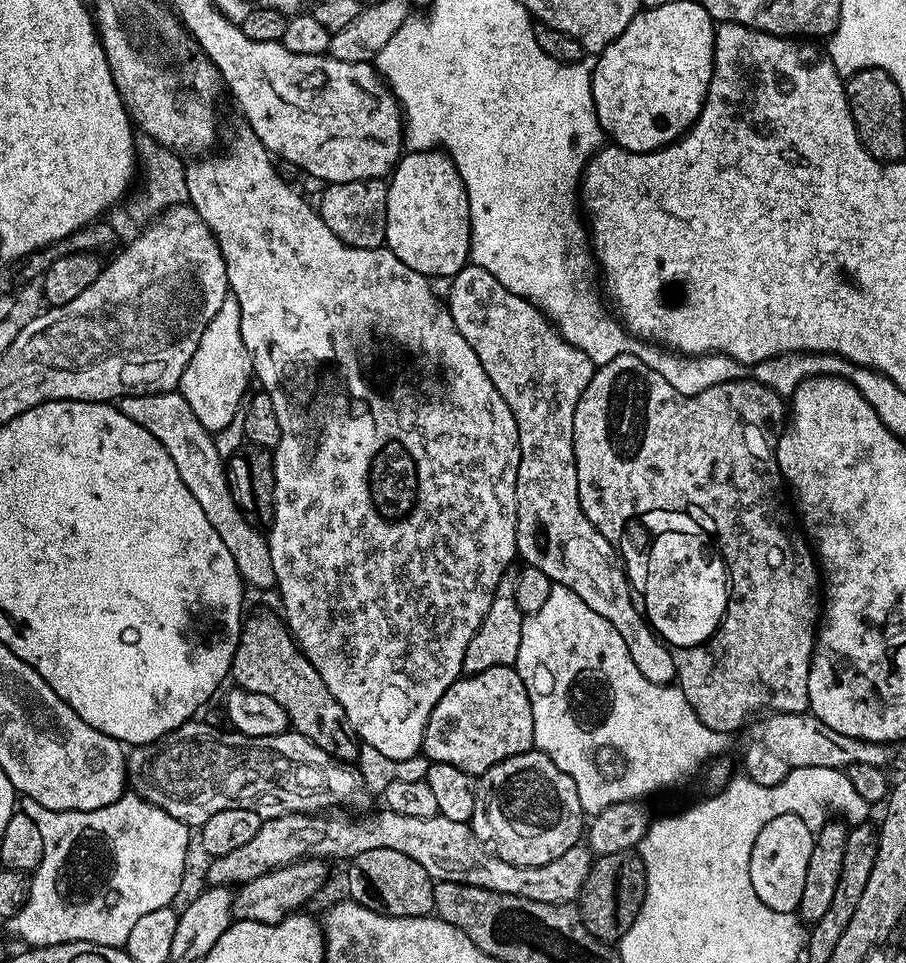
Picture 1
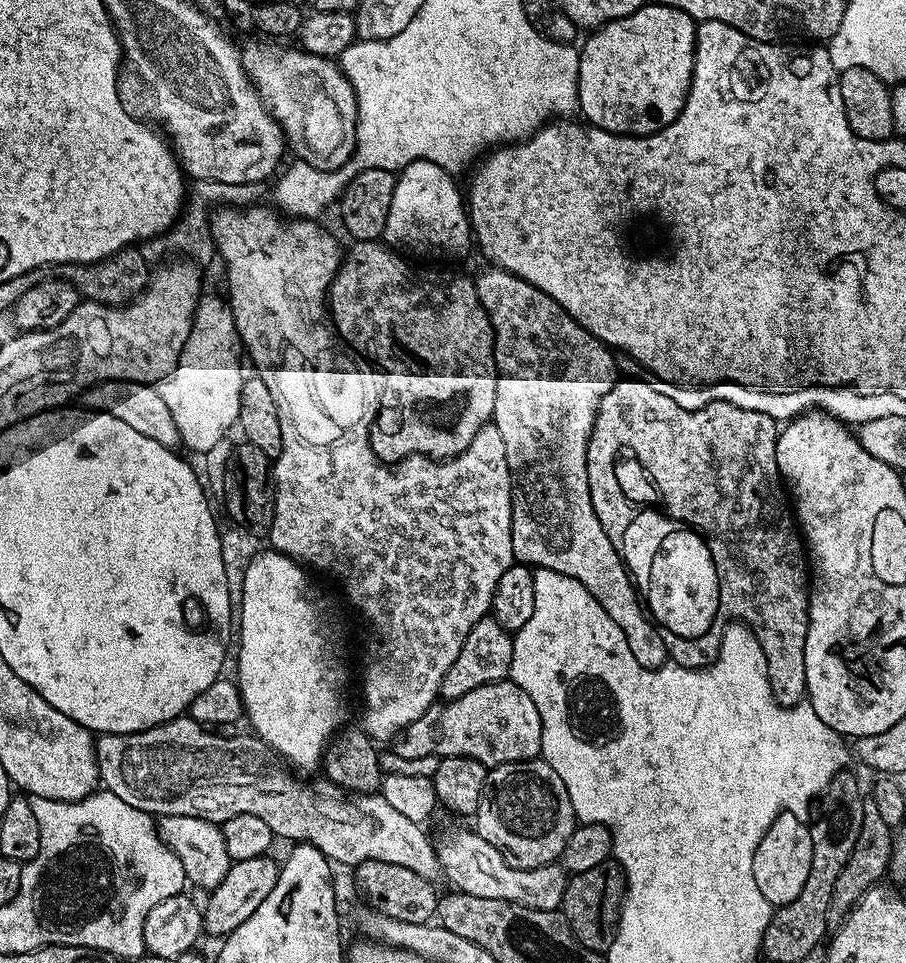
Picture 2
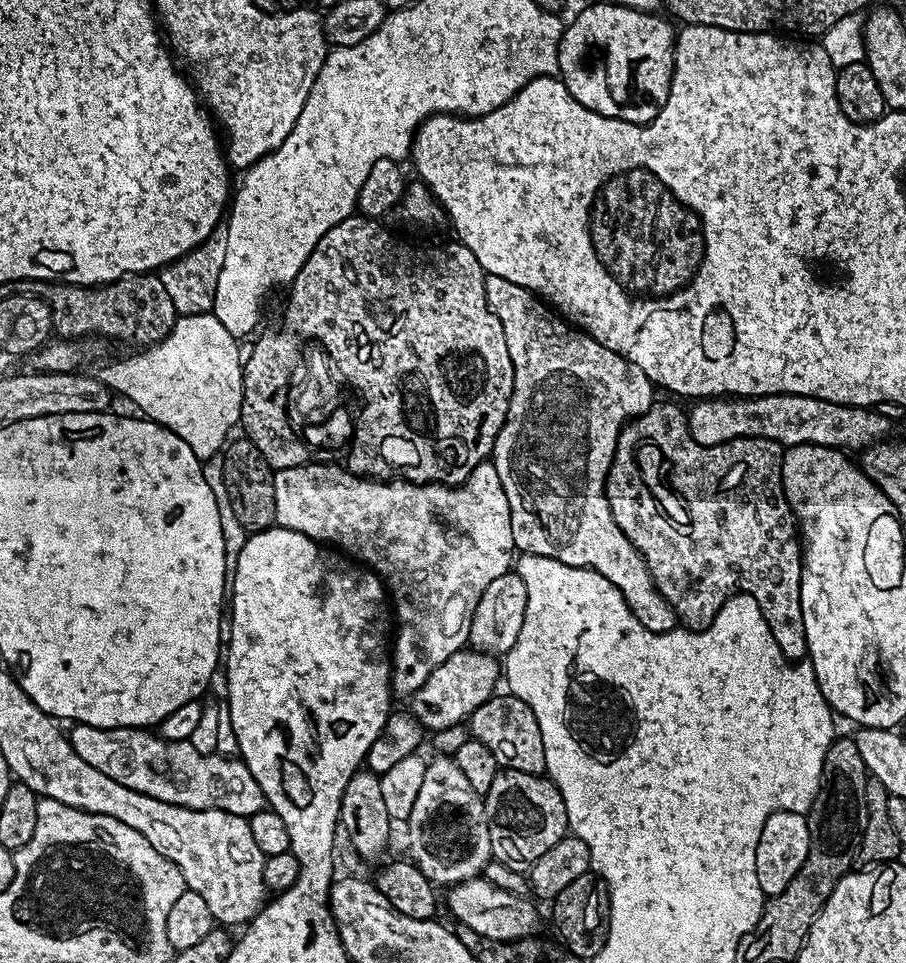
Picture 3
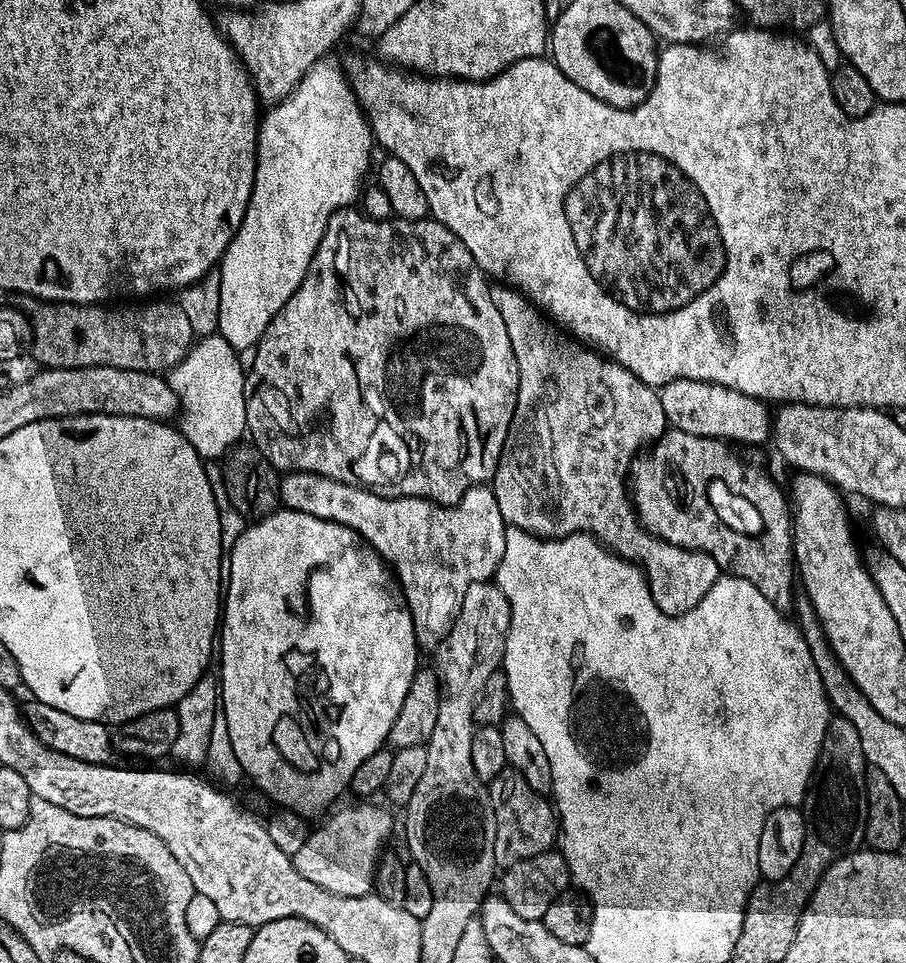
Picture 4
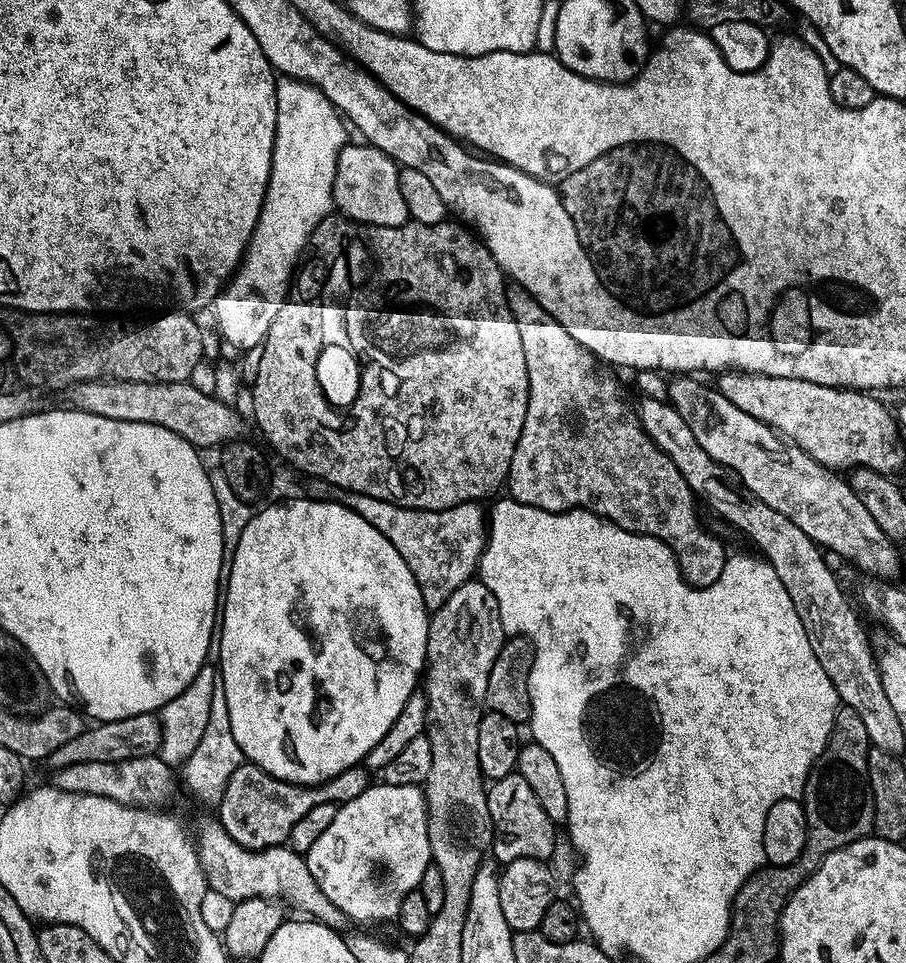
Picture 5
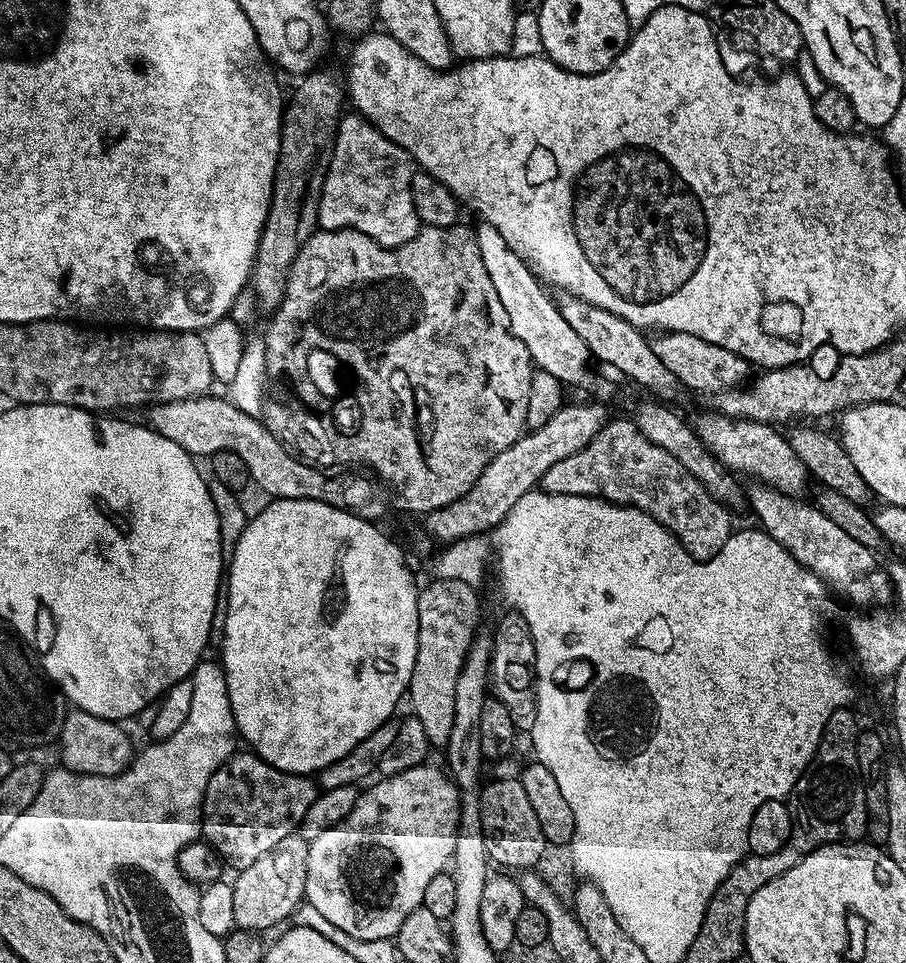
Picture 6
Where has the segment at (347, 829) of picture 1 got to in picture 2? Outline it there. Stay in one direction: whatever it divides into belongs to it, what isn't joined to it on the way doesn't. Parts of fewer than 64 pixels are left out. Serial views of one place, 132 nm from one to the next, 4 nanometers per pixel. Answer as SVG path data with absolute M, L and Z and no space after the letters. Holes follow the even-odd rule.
M474 830L460 832L453 840L444 840L441 843L439 841L436 857L440 859L443 875L446 877L446 880L448 876L449 882L452 883L449 885L455 891L474 894L478 898L498 898L499 900L518 902L538 910L557 911L563 905L564 891L570 879L569 873L565 872L559 863L543 864L537 868L515 868L510 866L503 854L494 846L490 846L490 842L486 842L486 838L482 838Z

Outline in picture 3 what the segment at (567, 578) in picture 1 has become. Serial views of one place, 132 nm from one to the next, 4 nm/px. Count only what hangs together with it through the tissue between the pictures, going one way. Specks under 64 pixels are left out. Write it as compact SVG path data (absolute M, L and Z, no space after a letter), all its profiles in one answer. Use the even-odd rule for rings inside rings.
M485 275L484 285L486 286L486 302L490 306L490 310L494 310L494 314L498 314L498 322L502 322L502 334L506 334L506 347L510 349L510 362L514 362L514 390L510 394L510 406L506 410L502 430L498 430L498 438L492 447L490 462L498 470L498 478L502 478L502 490L506 490L506 502L510 502L510 530L514 534L515 551L529 556L554 558L558 562L566 562L566 566L589 568L602 574L602 578L610 578L610 582L614 582L614 586L618 586L618 590L626 598L630 610L639 618L642 626L646 626L646 630L671 632L678 624L676 611L668 604L664 595L656 589L656 583L640 549L630 542L630 538L626 538L626 534L618 526L618 522L614 522L610 502L607 501L607 495L604 493L607 474L614 458L616 443L621 430L624 429L629 420L636 419L637 416L641 416L643 412L650 410L653 406L652 391L654 391L654 385L652 380L646 378L646 374L642 374L642 370L638 370L638 366L634 362L630 362L626 358L622 358L622 354L602 346L602 342L598 342L587 332L557 315L543 299L537 297L535 292L526 290L522 286L514 286L514 282L506 282L506 278L490 275Z

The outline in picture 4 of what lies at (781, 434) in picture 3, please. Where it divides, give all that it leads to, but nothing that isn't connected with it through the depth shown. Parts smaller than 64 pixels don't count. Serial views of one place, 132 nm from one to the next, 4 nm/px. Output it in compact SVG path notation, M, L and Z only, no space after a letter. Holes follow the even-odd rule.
M674 379L661 385L658 394L669 425L681 435L695 436L698 440L734 440L752 446L768 442L771 437L773 413L768 413L769 405L756 396L742 394L718 383L694 379Z

